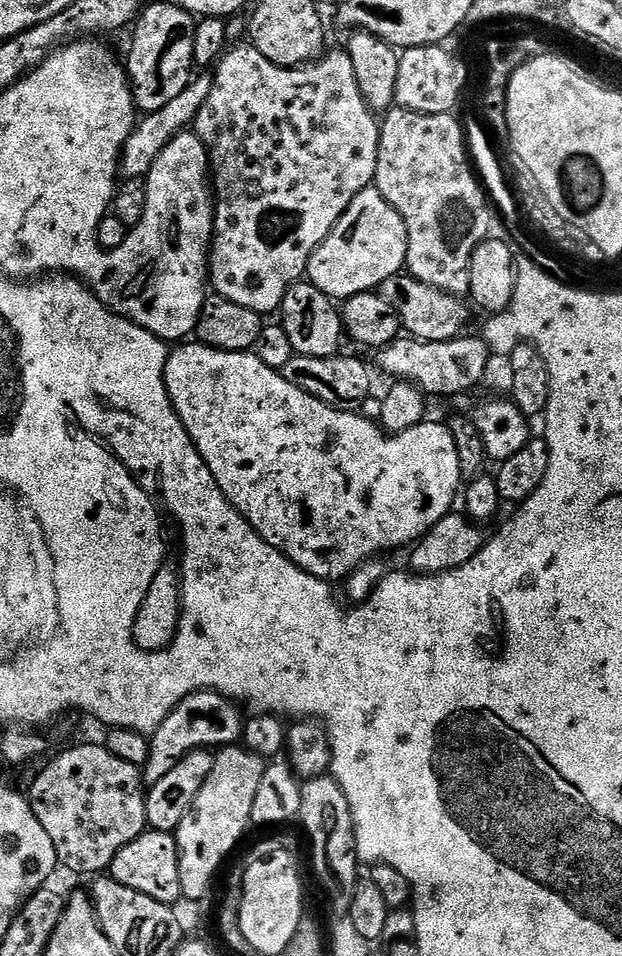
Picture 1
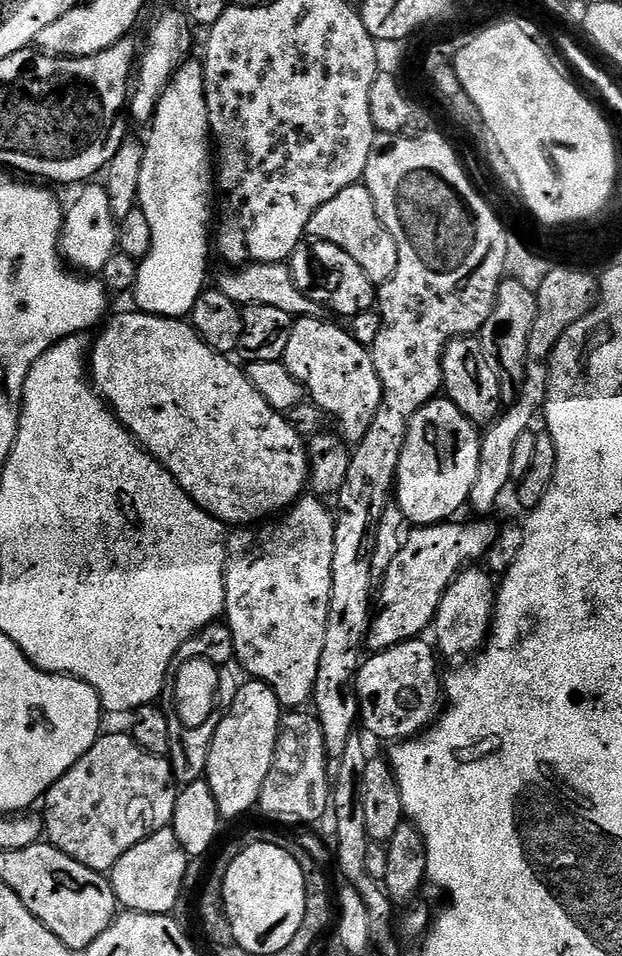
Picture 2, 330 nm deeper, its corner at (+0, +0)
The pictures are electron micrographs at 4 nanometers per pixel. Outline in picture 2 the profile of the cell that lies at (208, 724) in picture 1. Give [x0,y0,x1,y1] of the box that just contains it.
[366,518,497,652]

